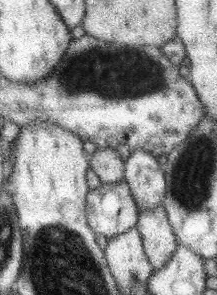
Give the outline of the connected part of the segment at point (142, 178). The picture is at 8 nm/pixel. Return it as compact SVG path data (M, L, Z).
M140 148L129 151L128 157L124 160L123 179L128 183L132 199L140 212L153 210L165 196L164 171L160 169L160 164L156 160L152 153Z

